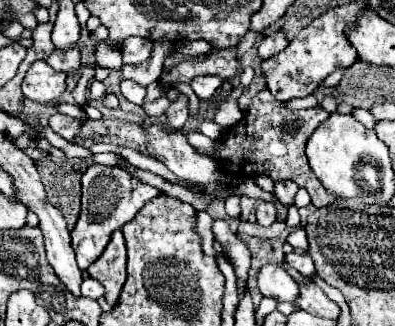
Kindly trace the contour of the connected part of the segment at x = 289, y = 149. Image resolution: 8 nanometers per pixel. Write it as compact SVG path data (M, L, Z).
M263 89L251 99L247 111L243 113L243 119L235 127L227 129L225 135L217 141L217 149L213 153L207 151L201 153L213 159L221 159L221 169L237 177L267 175L273 181L293 181L299 187L307 189L307 193L311 195L311 203L315 207L325 207L335 199L325 191L323 183L313 175L305 159L305 143L309 135L317 129L317 125L323 119L327 119L327 115L329 113L321 107L289 111L281 101L273 99L269 89Z

